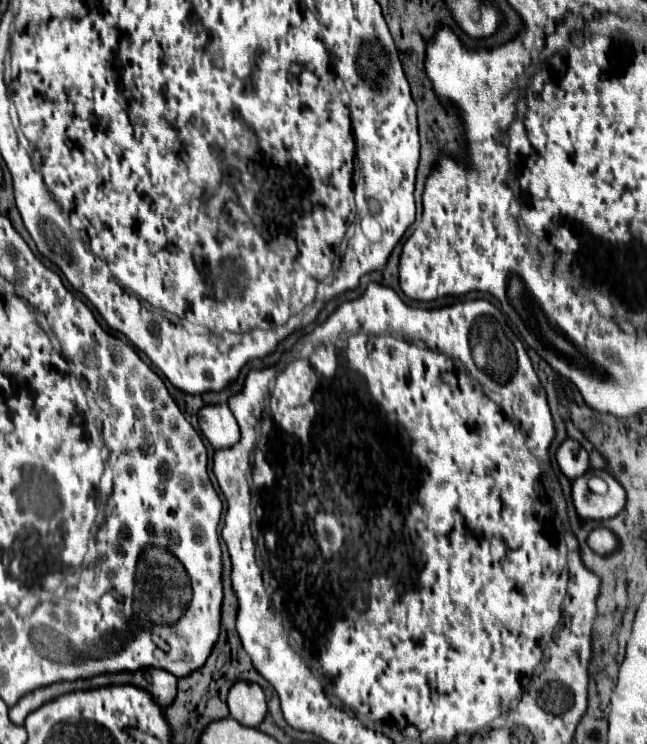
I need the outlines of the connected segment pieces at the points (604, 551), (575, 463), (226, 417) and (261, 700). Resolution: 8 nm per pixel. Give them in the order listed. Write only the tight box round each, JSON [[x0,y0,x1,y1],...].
[[586,527,618,555],[556,439,590,481],[198,403,240,449],[228,681,266,727]]

